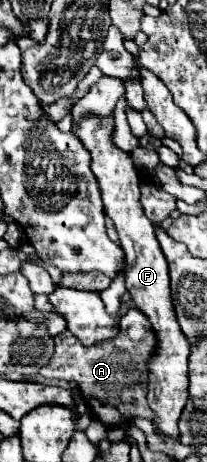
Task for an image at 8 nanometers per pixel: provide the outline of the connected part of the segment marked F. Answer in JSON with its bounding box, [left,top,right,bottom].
[77,116,189,440]

